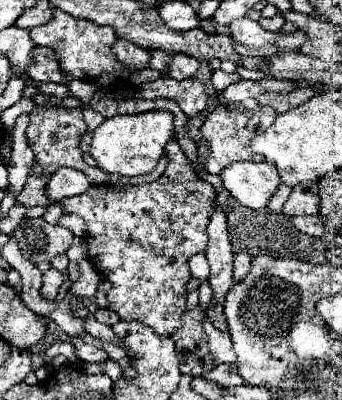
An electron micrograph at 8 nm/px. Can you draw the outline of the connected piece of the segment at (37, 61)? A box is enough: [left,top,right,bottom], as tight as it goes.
[28,46,74,84]

